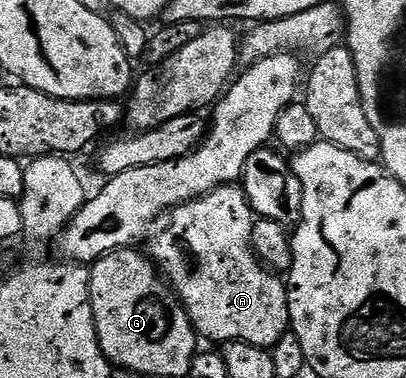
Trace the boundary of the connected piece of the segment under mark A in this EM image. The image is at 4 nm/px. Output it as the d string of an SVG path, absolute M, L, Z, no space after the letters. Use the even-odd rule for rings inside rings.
M236 186L218 187L202 198L173 208L167 220L168 225L151 237L150 259L158 266L169 289L184 307L197 337L253 344L256 348L271 350L290 328L288 289L277 273L256 259L256 253L252 250L254 213L243 191Z

